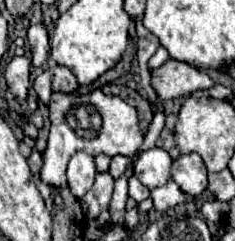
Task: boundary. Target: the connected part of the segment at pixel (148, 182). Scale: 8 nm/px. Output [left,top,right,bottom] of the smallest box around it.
[134,147,172,189]

